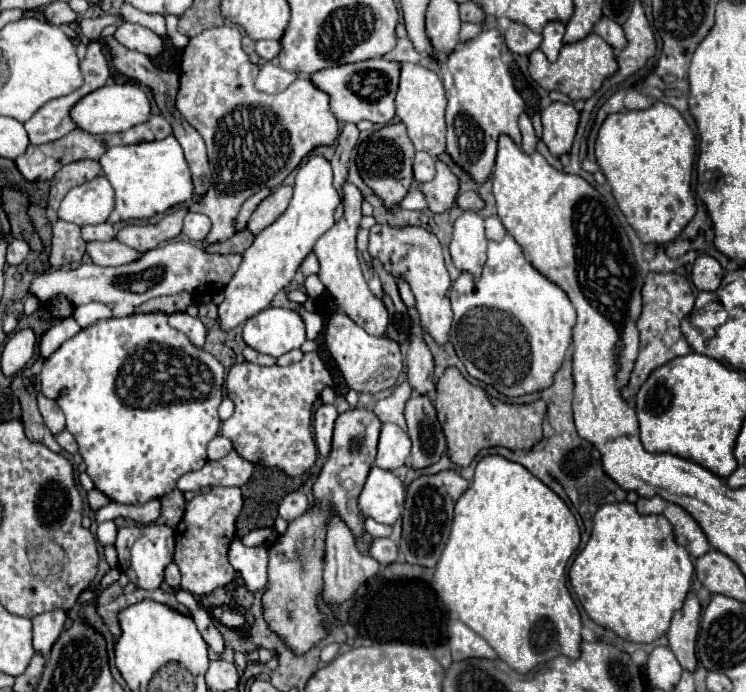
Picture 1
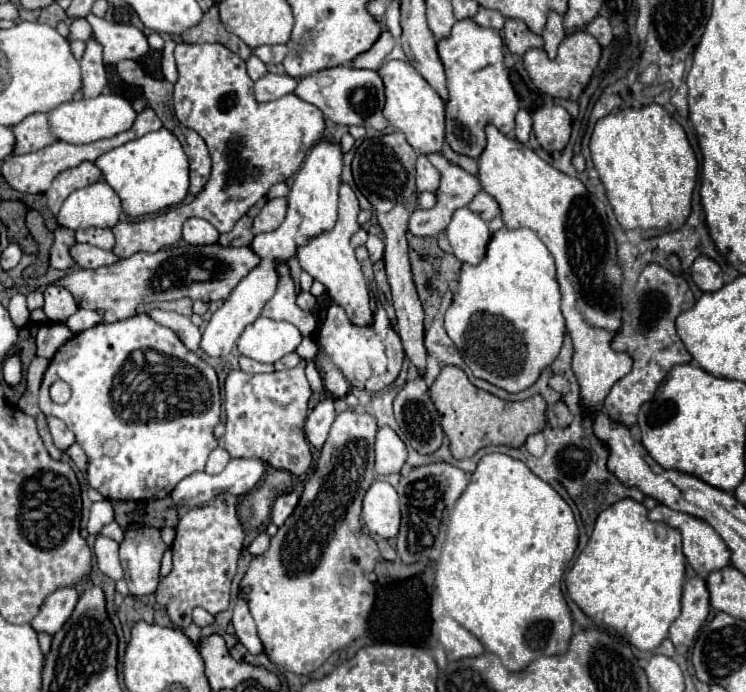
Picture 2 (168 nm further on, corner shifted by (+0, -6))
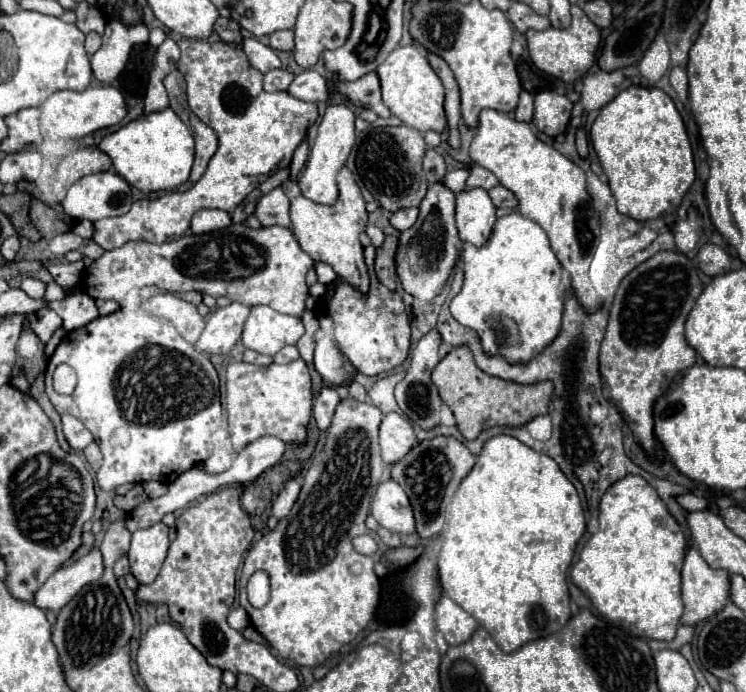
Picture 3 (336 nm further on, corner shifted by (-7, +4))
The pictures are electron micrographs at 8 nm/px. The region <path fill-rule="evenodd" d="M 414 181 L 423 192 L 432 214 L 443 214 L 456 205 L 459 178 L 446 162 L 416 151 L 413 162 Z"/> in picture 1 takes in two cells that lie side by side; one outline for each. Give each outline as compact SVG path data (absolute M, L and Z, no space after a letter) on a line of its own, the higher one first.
M416 151L413 162L414 181L418 184L433 180L436 175L436 159L425 151Z
M436 159L436 175L427 183L418 184L432 214L443 214L456 205L459 191L459 178L446 162Z

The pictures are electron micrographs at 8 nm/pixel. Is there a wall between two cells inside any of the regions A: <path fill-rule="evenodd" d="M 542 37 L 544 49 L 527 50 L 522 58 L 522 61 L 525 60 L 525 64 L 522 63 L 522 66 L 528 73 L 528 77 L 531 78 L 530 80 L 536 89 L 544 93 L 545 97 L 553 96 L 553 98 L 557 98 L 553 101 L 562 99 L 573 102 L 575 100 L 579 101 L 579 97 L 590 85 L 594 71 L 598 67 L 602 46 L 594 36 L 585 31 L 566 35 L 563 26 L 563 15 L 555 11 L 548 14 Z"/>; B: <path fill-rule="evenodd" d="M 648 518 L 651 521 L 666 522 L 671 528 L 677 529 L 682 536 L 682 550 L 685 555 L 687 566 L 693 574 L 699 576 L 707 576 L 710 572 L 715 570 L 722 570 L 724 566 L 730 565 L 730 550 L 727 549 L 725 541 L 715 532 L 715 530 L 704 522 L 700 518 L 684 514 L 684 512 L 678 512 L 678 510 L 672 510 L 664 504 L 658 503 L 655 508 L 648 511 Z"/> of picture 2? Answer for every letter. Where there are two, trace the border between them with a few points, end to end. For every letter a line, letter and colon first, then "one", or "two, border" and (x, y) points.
A: two, border (565, 34), (553, 58), (549, 58), (544, 49)
B: one

